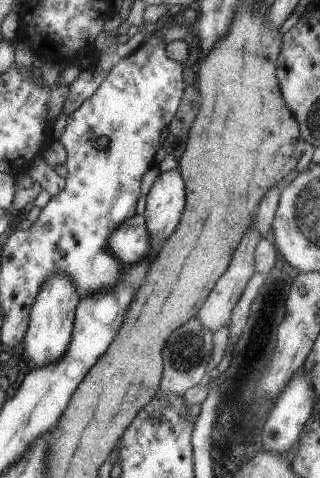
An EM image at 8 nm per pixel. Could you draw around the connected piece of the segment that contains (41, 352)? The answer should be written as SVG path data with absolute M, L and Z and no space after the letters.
M55 273L49 276L47 282L43 282L30 306L29 328L22 338L24 346L21 358L29 369L49 365L65 354L73 334L74 313L79 301L78 291L68 274Z

